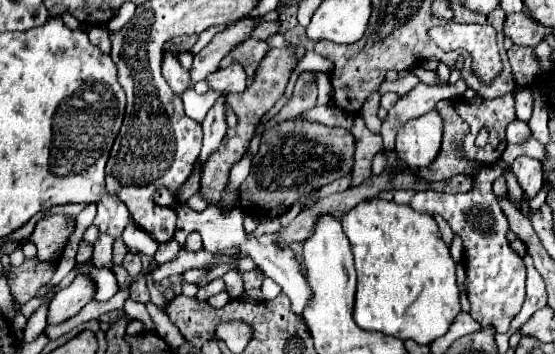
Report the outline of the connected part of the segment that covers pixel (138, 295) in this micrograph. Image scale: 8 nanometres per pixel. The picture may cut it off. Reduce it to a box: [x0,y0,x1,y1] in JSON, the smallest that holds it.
[130,276,150,304]

